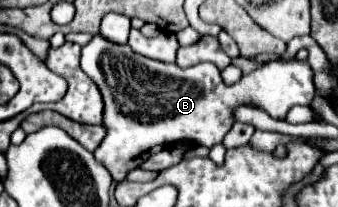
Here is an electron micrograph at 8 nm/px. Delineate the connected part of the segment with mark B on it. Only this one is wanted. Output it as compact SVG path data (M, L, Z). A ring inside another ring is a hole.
M93 35L93 39L83 47L81 53L81 69L95 81L99 91L103 93L105 101L105 117L103 123L107 127L107 135L103 143L95 151L95 159L103 163L115 181L123 181L131 169L137 167L137 159L149 151L163 151L165 147L189 141L203 147L213 147L221 143L221 139L229 133L235 123L235 109L245 105L255 105L267 111L273 119L283 121L287 111L295 105L311 105L313 99L313 77L315 71L311 69L309 61L271 61L263 67L243 75L237 83L225 85L221 79L221 71L213 63L197 63L193 67L181 69L175 63L161 63L157 59L149 59L143 55L133 53L129 45L117 45L103 35Z

